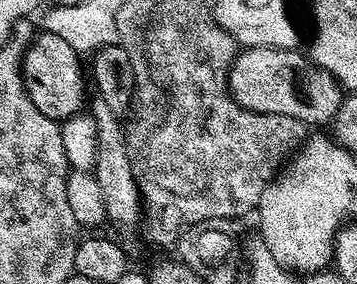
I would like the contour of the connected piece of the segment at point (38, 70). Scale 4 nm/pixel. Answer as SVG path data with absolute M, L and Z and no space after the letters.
M43 30L41 33L35 34L33 41L30 42L30 47L27 49L25 57L22 58L22 80L28 97L32 97L32 105L36 105L36 109L40 109L40 113L44 113L44 117L55 121L71 119L73 115L79 114L85 108L82 106L86 103L88 75L85 70L82 72L82 63L78 59L81 59L80 53L76 49L72 49L72 45L68 45L68 41L64 41L64 37L51 31Z

